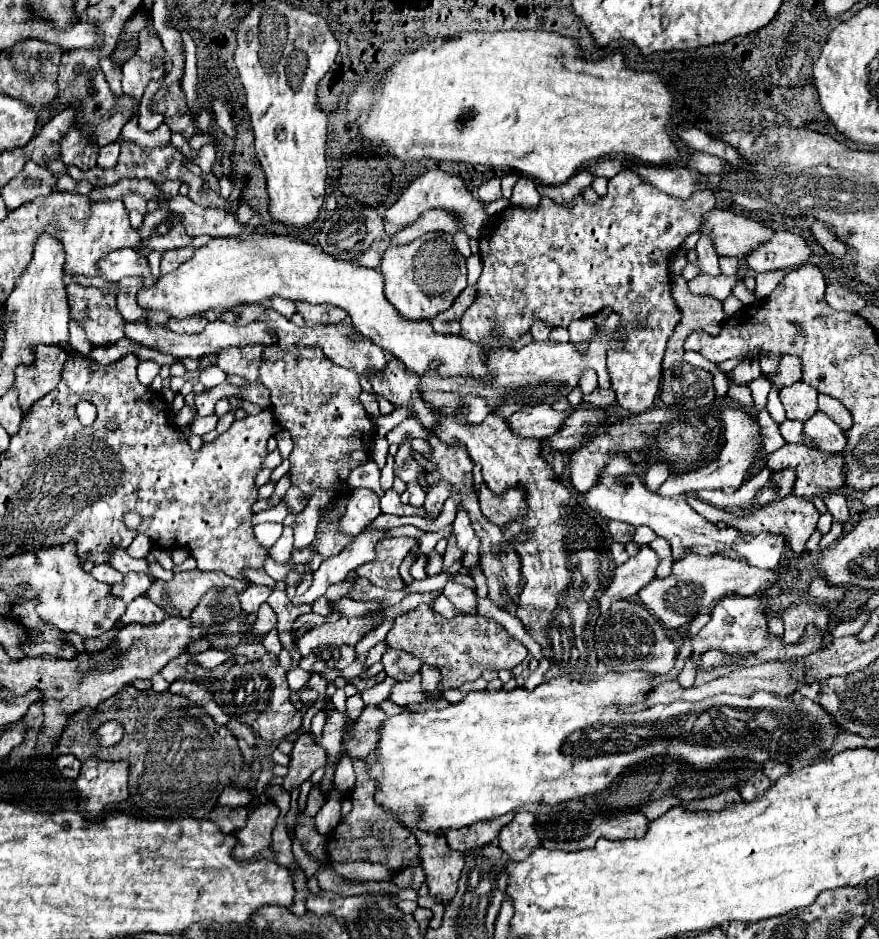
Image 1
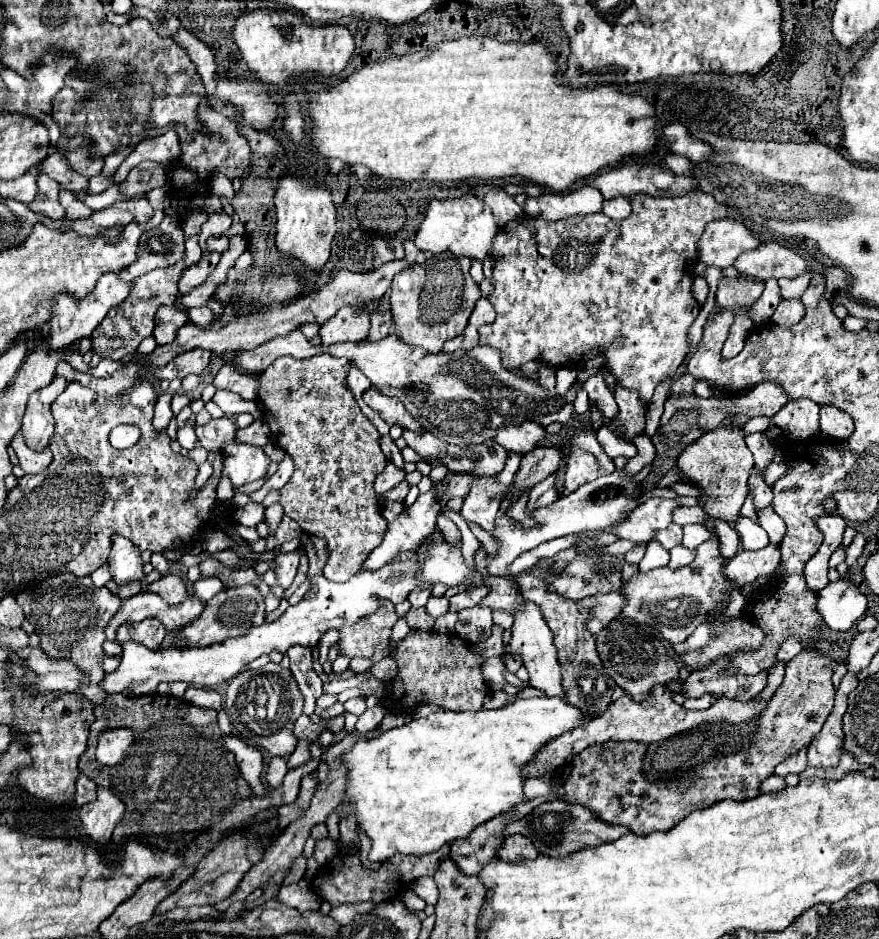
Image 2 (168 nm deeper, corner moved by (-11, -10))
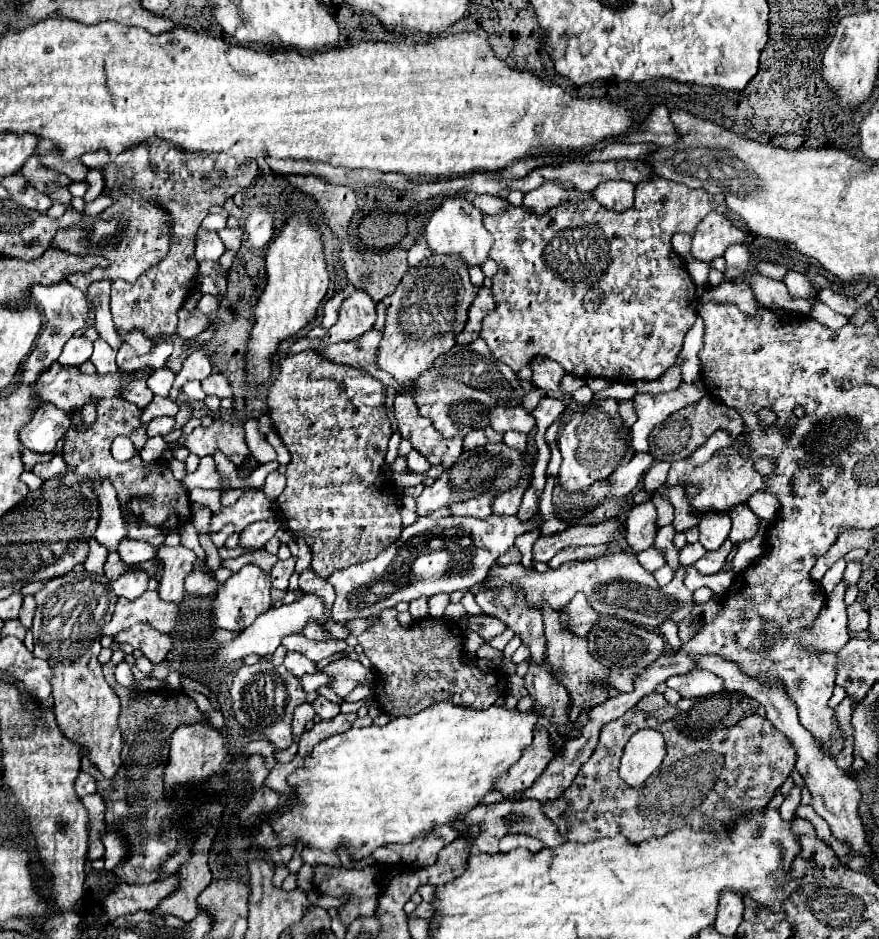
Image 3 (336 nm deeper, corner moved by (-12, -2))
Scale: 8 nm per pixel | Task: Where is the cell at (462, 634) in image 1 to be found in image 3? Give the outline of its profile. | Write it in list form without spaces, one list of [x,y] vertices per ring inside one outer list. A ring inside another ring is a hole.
[[[394,607],[382,611],[380,615],[380,621],[358,637],[358,643],[364,647],[364,655],[378,671],[376,699],[380,709],[384,707],[386,715],[414,715],[440,701],[472,709],[488,709],[498,701],[498,697],[506,694],[508,681],[504,671],[502,678],[499,670],[482,673],[478,667],[462,665],[464,634],[453,621],[426,617],[404,629],[396,621]]]

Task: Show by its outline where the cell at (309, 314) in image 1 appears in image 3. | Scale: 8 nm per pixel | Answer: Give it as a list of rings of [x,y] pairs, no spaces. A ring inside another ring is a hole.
[[[354,291],[340,307],[336,325],[332,325],[324,337],[326,343],[352,341],[374,327],[376,309],[372,299],[364,291]]]

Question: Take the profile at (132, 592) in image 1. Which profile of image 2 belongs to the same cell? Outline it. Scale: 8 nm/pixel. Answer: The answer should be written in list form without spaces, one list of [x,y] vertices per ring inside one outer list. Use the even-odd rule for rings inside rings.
[[[163,575],[159,581],[145,587],[145,591],[147,589],[153,593],[161,593],[167,603],[181,603],[187,597],[187,585],[183,585],[183,579],[177,575]]]

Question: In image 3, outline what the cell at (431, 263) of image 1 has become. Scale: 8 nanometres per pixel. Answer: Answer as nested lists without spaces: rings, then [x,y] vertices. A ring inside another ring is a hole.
[[[430,255],[424,259],[418,267],[410,267],[404,279],[400,281],[396,293],[384,297],[386,305],[386,327],[384,327],[384,337],[378,347],[376,363],[382,371],[390,373],[398,385],[404,389],[416,389],[418,377],[434,367],[434,361],[442,355],[446,355],[454,345],[456,345],[456,335],[464,329],[466,319],[468,319],[468,307],[472,299],[476,297],[478,287],[470,283],[468,277],[468,267],[458,259],[458,257],[448,257],[448,255]]]

